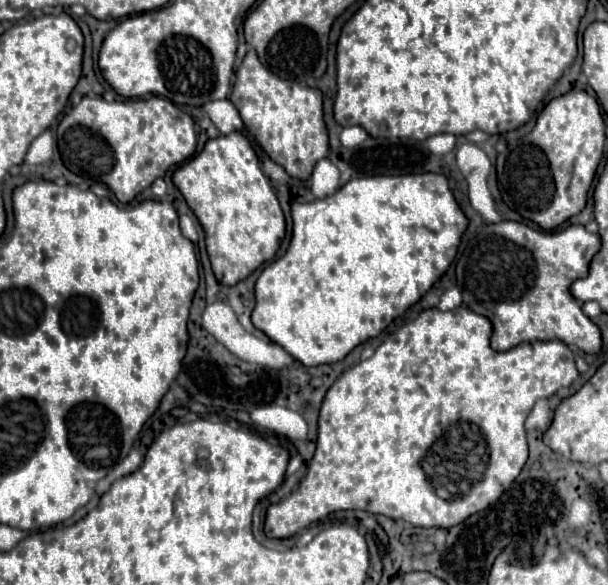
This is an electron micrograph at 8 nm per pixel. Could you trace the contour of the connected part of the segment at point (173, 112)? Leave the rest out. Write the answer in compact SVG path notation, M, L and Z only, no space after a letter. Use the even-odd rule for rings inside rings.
M84 97L58 123L58 151L72 173L106 183L120 203L130 203L140 189L194 155L196 131L192 117L164 97L112 103L102 97Z

